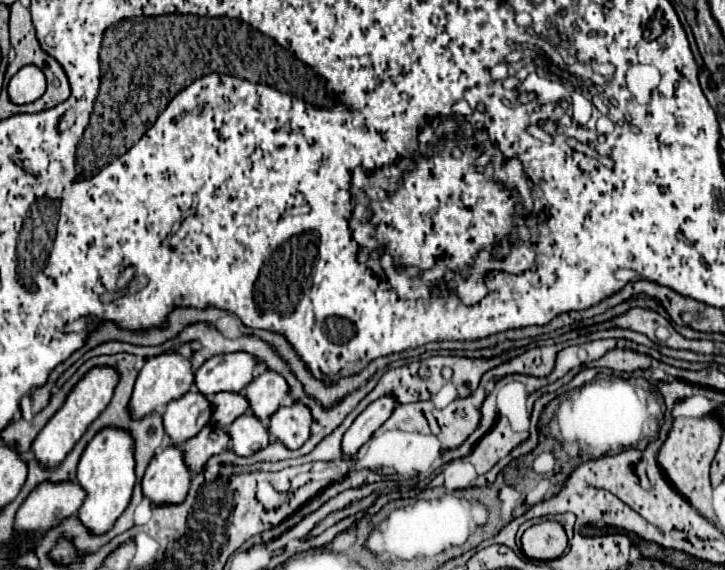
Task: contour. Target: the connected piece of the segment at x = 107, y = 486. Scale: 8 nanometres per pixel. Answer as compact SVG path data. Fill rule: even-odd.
M104 428L100 430L94 440L86 446L80 458L80 470L76 474L78 484L84 488L86 498L84 504L78 508L78 520L88 528L90 534L100 536L112 530L114 522L130 504L132 488L136 482L134 476L134 440L128 432L118 428Z

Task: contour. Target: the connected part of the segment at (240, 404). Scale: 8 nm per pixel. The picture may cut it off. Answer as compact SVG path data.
M220 392L214 394L208 402L212 406L212 418L208 422L212 428L228 428L228 424L248 412L248 400L242 394Z

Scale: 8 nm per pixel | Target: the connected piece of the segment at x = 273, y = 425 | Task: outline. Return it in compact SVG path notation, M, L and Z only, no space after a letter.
M294 402L292 406L278 408L272 414L268 432L270 432L272 440L282 442L288 450L296 450L308 440L310 424L312 424L310 410L304 404Z

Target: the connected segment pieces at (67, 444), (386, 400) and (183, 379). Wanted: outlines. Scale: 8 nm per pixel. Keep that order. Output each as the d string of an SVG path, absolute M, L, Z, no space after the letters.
M94 368L90 370L70 392L64 406L52 416L52 420L46 424L46 428L36 436L32 442L32 452L36 456L36 462L46 468L56 468L62 464L64 456L74 448L74 444L84 436L86 428L100 416L100 412L108 406L114 386L118 384L118 372L114 368Z
M382 396L376 402L372 402L354 420L354 424L344 434L344 438L342 438L342 454L344 456L354 456L360 450L360 446L364 446L370 440L370 436L390 418L394 404L396 404L394 396Z
M172 352L172 354L162 354L162 356L146 360L142 372L136 378L134 392L132 392L132 398L128 402L130 416L134 420L140 420L140 418L152 414L154 410L158 410L158 406L166 406L168 402L182 398L192 388L192 384L194 384L194 370L192 370L190 360L186 356Z

